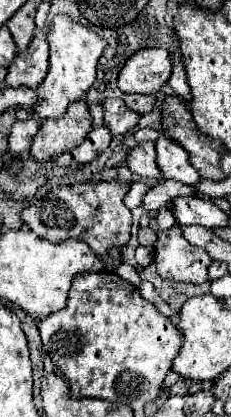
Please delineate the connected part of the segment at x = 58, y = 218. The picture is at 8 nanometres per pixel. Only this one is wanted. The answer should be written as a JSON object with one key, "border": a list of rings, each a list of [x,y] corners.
{"border":[[[87,181],[75,185],[57,185],[35,197],[31,205],[21,211],[23,223],[43,239],[51,243],[63,243],[67,239],[85,241],[93,253],[105,255],[109,247],[121,247],[131,235],[131,211],[125,207],[123,197],[129,191],[129,183],[115,181]]]}

